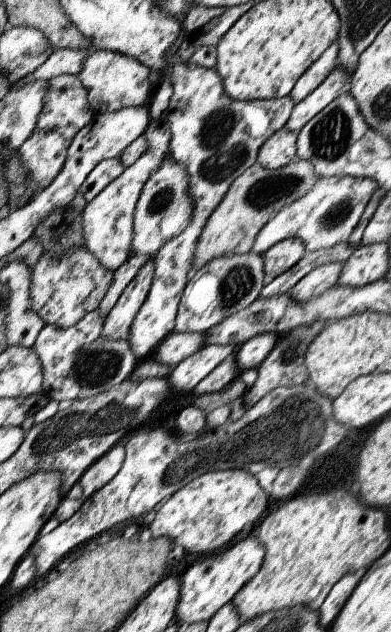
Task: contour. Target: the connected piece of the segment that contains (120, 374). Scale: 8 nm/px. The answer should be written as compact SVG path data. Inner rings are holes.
M99 307L90 312L84 319L69 328L59 328L46 324L38 334L32 348L39 355L43 367L42 389L52 400L90 398L102 392L118 388L131 375L137 366L138 359L131 345L124 340L107 340L102 334L102 326L106 316L99 313Z

